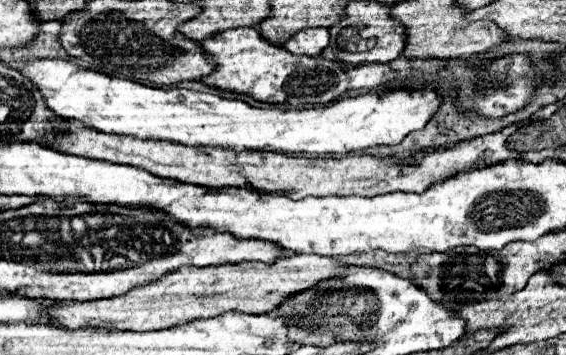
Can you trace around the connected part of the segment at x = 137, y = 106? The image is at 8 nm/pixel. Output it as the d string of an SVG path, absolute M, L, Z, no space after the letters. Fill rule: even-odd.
M35 59L23 65L17 65L21 75L39 89L45 105L61 119L77 119L87 127L93 127L103 133L115 135L133 135L139 139L161 139L173 141L181 145L207 145L207 147L223 147L223 149L263 149L263 151L283 151L283 153L307 153L307 155L323 155L323 153L349 153L375 145L397 145L409 133L423 129L429 119L441 107L441 95L429 89L391 89L385 93L365 93L357 97L341 97L337 103L325 107L311 109L289 109L281 111L273 109L255 109L237 99L223 99L211 93L199 93L189 89L159 89L147 87L129 79L109 77L99 71L89 71L75 67L71 61L63 59Z

